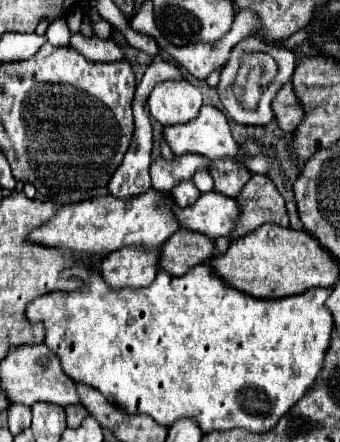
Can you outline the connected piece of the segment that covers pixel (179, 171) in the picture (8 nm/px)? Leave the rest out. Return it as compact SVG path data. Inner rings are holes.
M182 155L174 157L174 161L166 161L164 157L154 161L150 167L152 187L156 191L170 191L176 183L192 179L200 167L210 167L212 161L200 155Z

